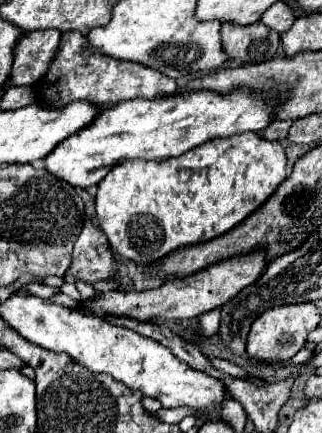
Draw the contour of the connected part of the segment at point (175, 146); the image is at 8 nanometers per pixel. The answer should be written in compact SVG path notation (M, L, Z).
M235 89L227 95L215 91L195 91L165 99L135 99L103 109L91 125L63 139L45 159L45 169L71 183L89 189L109 173L109 169L127 159L165 159L211 141L215 137L231 137L245 131L261 131L271 123L273 115L263 99L247 89Z

